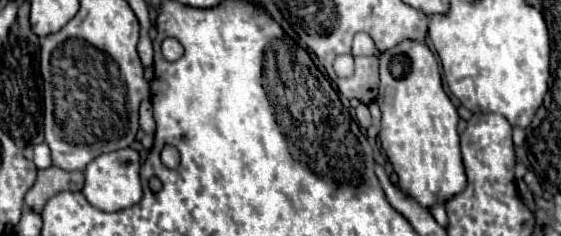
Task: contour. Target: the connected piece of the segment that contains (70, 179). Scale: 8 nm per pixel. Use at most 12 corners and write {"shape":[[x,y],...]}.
{"shape":[[49,167],[37,173],[25,207],[41,213],[61,191],[81,191],[83,173]]}

